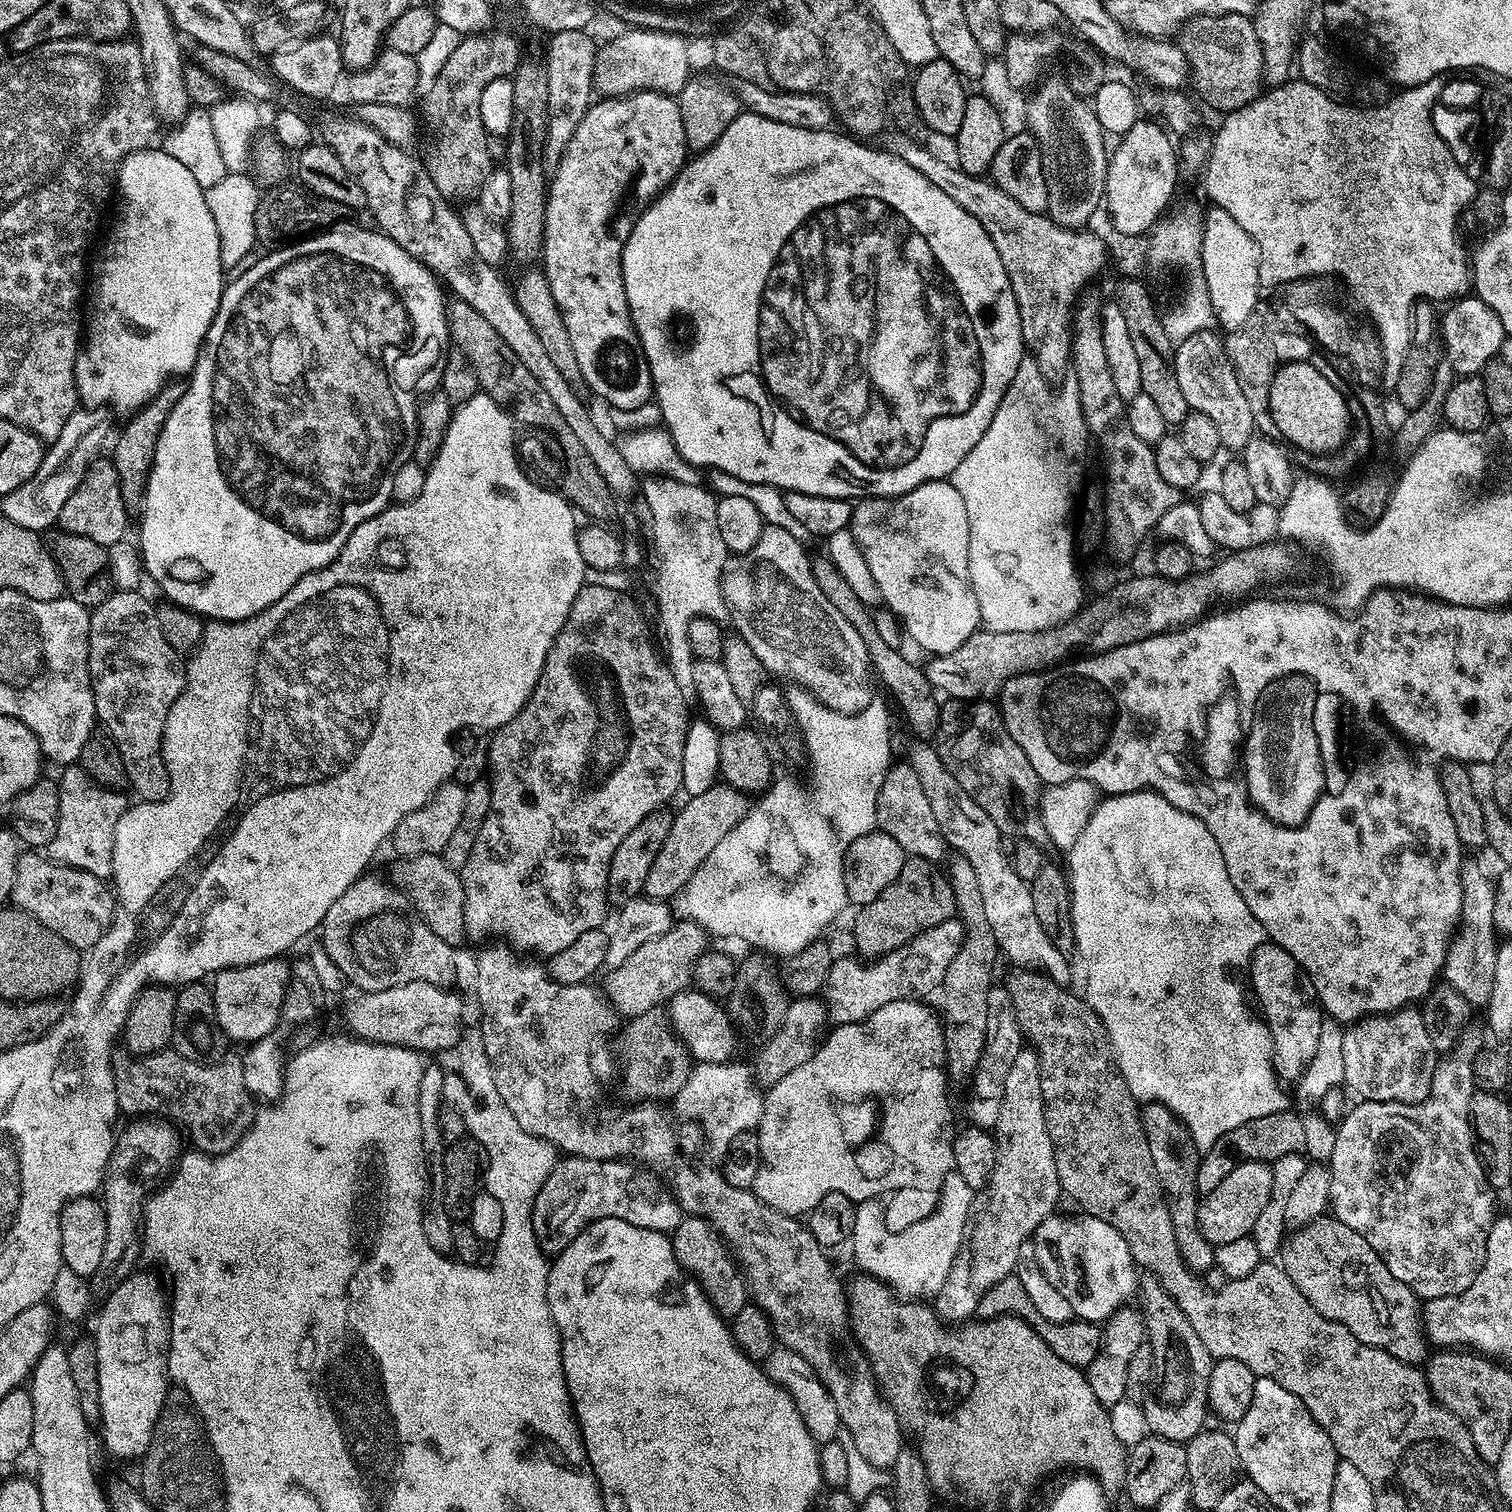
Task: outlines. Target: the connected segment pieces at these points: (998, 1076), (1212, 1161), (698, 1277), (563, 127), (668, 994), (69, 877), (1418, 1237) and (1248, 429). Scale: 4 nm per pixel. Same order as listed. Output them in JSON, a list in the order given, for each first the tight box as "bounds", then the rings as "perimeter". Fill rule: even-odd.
[{"bounds":[968,986,1021,1129],"perimeter":[[[993,986],[986,998],[986,1046],[982,1050],[982,1058],[976,1067],[976,1075],[970,1081],[972,1101],[968,1104],[968,1116],[975,1127],[995,1129],[998,1122],[998,1110],[1002,1102],[1002,1086],[1006,1086],[1006,1074],[1021,1047],[1020,1023],[1008,989],[1004,986]]]},{"bounds":[1196,1110,1306,1197],"perimeter":[[[1285,1110],[1274,1114],[1262,1114],[1262,1118],[1250,1118],[1250,1122],[1242,1122],[1242,1126],[1234,1126],[1214,1146],[1210,1146],[1208,1152],[1200,1157],[1198,1166],[1198,1178],[1196,1179],[1196,1191],[1201,1197],[1210,1194],[1226,1174],[1238,1162],[1246,1160],[1262,1160],[1271,1162],[1282,1158],[1282,1154],[1303,1153],[1306,1146],[1306,1130],[1304,1121],[1295,1111]]]},{"bounds":[670,1215,750,1318],"perimeter":[[[685,1215],[670,1234],[676,1260],[684,1271],[700,1285],[709,1302],[725,1318],[731,1318],[750,1303],[750,1287],[735,1255],[717,1228],[701,1216]]]},{"bounds":[543,30,598,172],"perimeter":[[[564,30],[549,37],[548,52],[544,54],[547,66],[549,97],[547,99],[547,134],[543,144],[545,171],[554,172],[559,167],[562,154],[574,136],[582,118],[591,108],[594,98],[595,73],[598,64],[598,46],[586,30]]]},{"bounds":[602,918,709,1017],"perimeter":[[[687,918],[677,919],[661,936],[650,938],[627,958],[622,966],[607,973],[608,981],[602,991],[623,1017],[646,1014],[646,1010],[667,1005],[673,996],[689,987],[692,971],[698,958],[709,951],[709,933],[704,927]]]},{"bounds":[11,850,116,950],"perimeter":[[[28,850],[16,864],[11,903],[26,914],[38,918],[47,930],[54,930],[58,938],[70,942],[78,950],[91,950],[106,934],[116,914],[116,897],[103,879],[82,869],[55,864],[47,855]]]},{"bounds":[1330,1058,1494,1302],"perimeter":[[[1444,1058],[1437,1063],[1432,1092],[1423,1104],[1395,1104],[1394,1102],[1365,1100],[1352,1106],[1348,1116],[1336,1128],[1334,1154],[1330,1161],[1332,1179],[1330,1182],[1330,1208],[1336,1219],[1342,1221],[1346,1226],[1350,1226],[1350,1230],[1358,1230],[1358,1234],[1362,1234],[1362,1238],[1366,1238],[1366,1242],[1370,1242],[1370,1246],[1378,1254],[1378,1258],[1382,1258],[1386,1270],[1390,1270],[1390,1274],[1394,1274],[1394,1278],[1398,1282],[1410,1286],[1412,1293],[1419,1296],[1424,1302],[1434,1298],[1456,1296],[1462,1290],[1466,1290],[1466,1286],[1470,1286],[1470,1282],[1474,1282],[1478,1270],[1484,1264],[1488,1235],[1494,1219],[1494,1211],[1492,1212],[1494,1192],[1488,1186],[1488,1179],[1484,1177],[1484,1165],[1478,1155],[1477,1145],[1474,1143],[1472,1122],[1468,1118],[1468,1107],[1474,1091],[1472,1061],[1468,1058],[1465,1060],[1448,1059],[1452,1058]]]},{"bounds":[1174,329,1256,452],"perimeter":[[[1213,329],[1199,331],[1178,344],[1174,351],[1174,368],[1191,411],[1206,414],[1214,422],[1223,449],[1240,452],[1256,434],[1254,419],[1224,349],[1223,339],[1214,333]]]}]

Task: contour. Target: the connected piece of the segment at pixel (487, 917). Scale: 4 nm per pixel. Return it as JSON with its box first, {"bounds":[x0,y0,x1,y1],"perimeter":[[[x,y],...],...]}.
{"bounds":[459,584,690,958],"perimeter":[[[585,584],[578,598],[574,598],[574,606],[570,606],[570,614],[554,646],[546,654],[546,662],[542,666],[542,674],[534,686],[532,696],[514,719],[495,729],[488,751],[492,786],[490,810],[486,814],[486,822],[482,822],[482,830],[478,830],[478,838],[474,842],[474,850],[470,850],[470,858],[466,858],[466,866],[459,869],[460,881],[464,887],[466,929],[469,933],[501,932],[517,949],[530,948],[534,952],[541,952],[541,957],[547,958],[558,954],[558,950],[563,950],[565,946],[571,946],[578,939],[578,934],[586,934],[586,930],[601,927],[606,915],[604,904],[606,905],[605,889],[608,887],[607,872],[615,848],[643,819],[652,813],[659,813],[662,809],[660,807],[676,791],[681,791],[684,735],[688,732],[690,708],[684,702],[667,665],[662,662],[657,645],[652,645],[653,633],[652,636],[648,633],[648,624],[644,621],[639,606],[630,596],[627,591]]]}

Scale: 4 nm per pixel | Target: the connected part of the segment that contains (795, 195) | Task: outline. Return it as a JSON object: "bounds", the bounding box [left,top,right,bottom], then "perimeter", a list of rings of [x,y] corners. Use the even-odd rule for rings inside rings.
{"bounds":[620,110,1026,498],"perimeter":[[[744,110],[714,142],[714,146],[705,148],[703,152],[693,155],[685,163],[672,183],[647,205],[648,208],[636,220],[632,233],[624,240],[624,249],[620,255],[620,266],[624,275],[624,290],[628,313],[632,316],[632,325],[636,327],[636,337],[640,339],[640,348],[648,363],[652,375],[652,390],[654,403],[660,408],[660,418],[663,427],[671,433],[678,454],[686,462],[700,470],[715,470],[725,472],[734,478],[742,478],[742,482],[769,484],[770,487],[802,494],[818,494],[830,498],[891,498],[901,496],[931,480],[943,480],[951,477],[952,471],[978,446],[978,438],[986,434],[1010,382],[1014,382],[1014,374],[1018,374],[1018,366],[1026,358],[1022,326],[1018,314],[1018,302],[1014,298],[1014,290],[1010,286],[1010,278],[1006,274],[1006,266],[1002,266],[1002,258],[998,258],[998,250],[994,250],[994,242],[986,234],[984,227],[950,194],[942,194],[934,182],[930,182],[918,170],[905,163],[891,153],[878,152],[866,148],[865,143],[859,142],[851,135],[839,136],[836,130],[813,132],[811,128],[795,128],[789,124],[779,124],[770,118],[762,118]]]}

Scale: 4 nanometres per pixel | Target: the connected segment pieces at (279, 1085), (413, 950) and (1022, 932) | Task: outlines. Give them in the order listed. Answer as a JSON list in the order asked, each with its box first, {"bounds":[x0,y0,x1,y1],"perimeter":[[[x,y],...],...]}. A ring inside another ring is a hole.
[{"bounds":[242,970,321,1102],"perimeter":[[[300,970],[291,973],[288,992],[284,996],[280,1011],[280,1023],[276,1025],[274,1030],[270,1030],[270,1034],[266,1034],[266,1038],[251,1041],[249,1048],[252,1049],[243,1053],[242,1078],[246,1078],[246,1090],[257,1101],[276,1102],[284,1095],[284,1070],[290,1059],[288,1039],[291,1038],[295,1028],[300,1028],[303,1024],[317,1019],[318,1012],[312,1009],[312,1000],[308,1000],[308,992],[304,992],[304,996],[300,996],[300,988],[321,988],[320,983],[316,978],[312,980],[312,984],[308,984],[308,980],[302,980],[301,977],[302,971]],[[294,988],[296,988],[296,992],[292,991]]]},{"bounds":[318,875,456,992],"perimeter":[[[372,875],[361,876],[326,910],[326,918],[318,929],[319,947],[338,966],[341,977],[357,984],[360,992],[377,992],[415,980],[451,985],[456,976],[454,949],[426,926],[408,903],[403,887],[395,888],[382,877]]]},{"bounds":[908,742,1069,987],"perimeter":[[[926,742],[913,743],[910,750],[908,762],[914,766],[914,770],[921,779],[922,790],[925,791],[926,798],[929,799],[930,807],[933,810],[934,818],[937,819],[938,828],[942,832],[945,845],[954,848],[957,855],[960,855],[970,864],[977,879],[978,891],[981,893],[982,906],[985,907],[986,922],[990,925],[991,933],[994,934],[995,942],[999,953],[1004,955],[1020,970],[1042,973],[1047,979],[1052,980],[1060,987],[1065,987],[1069,982],[1066,974],[1069,959],[1060,951],[1056,950],[1054,944],[1046,937],[1046,932],[1038,923],[1037,914],[1034,913],[1034,900],[1032,889],[1029,883],[1024,882],[1012,866],[1011,857],[1006,846],[1002,844],[1003,832],[994,825],[994,820],[972,798],[965,794],[954,776],[946,770],[941,756],[933,745]]]}]

